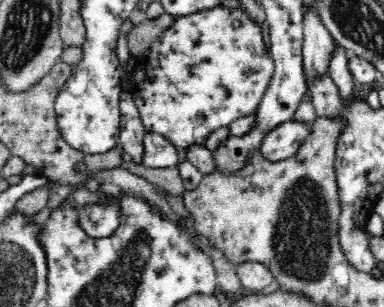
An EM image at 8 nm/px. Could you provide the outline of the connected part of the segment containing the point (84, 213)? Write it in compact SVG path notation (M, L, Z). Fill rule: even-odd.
M117 200L93 202L76 207L78 224L87 235L103 238L115 233L121 219L121 204Z

